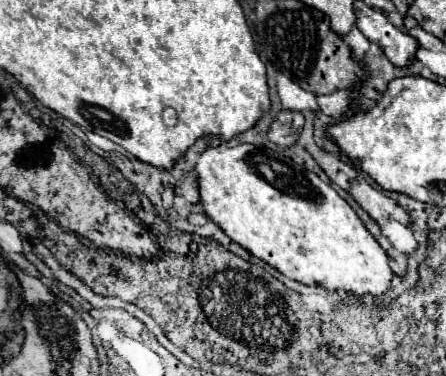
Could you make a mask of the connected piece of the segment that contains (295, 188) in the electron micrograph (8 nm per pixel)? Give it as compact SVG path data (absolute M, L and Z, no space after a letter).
M250 143L236 147L208 147L200 153L196 181L204 213L234 243L278 269L288 279L304 285L322 285L326 289L346 289L356 295L382 295L388 291L394 271L388 263L386 251L370 235L354 209L328 183L290 157L284 157L270 147L256 147Z

